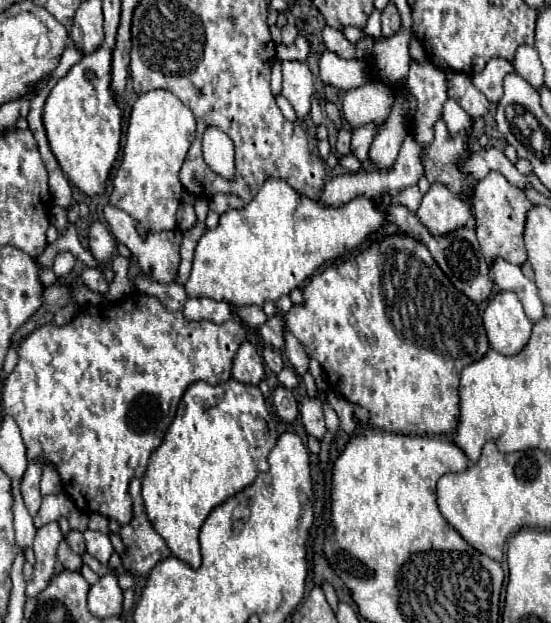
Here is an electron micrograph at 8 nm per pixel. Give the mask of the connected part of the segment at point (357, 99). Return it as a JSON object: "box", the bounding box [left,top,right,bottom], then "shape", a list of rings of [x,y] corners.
{"box":[342,80,394,128],"shape":[[[372,80],[344,94],[342,114],[352,128],[358,128],[368,122],[384,122],[390,114],[392,104],[394,94],[390,88],[380,80]]]}

